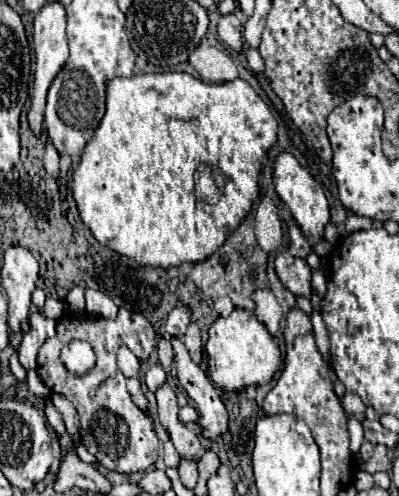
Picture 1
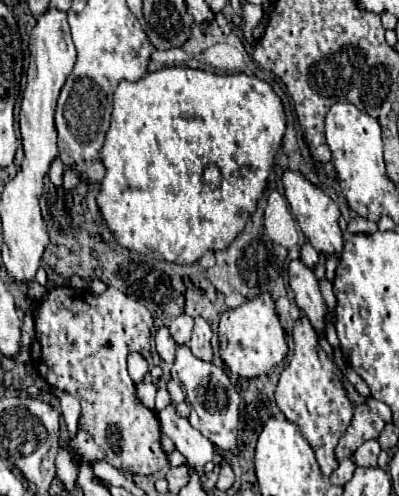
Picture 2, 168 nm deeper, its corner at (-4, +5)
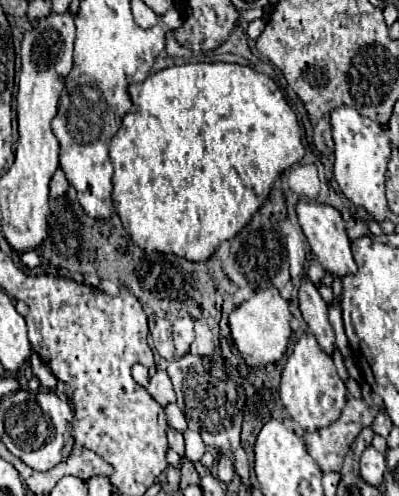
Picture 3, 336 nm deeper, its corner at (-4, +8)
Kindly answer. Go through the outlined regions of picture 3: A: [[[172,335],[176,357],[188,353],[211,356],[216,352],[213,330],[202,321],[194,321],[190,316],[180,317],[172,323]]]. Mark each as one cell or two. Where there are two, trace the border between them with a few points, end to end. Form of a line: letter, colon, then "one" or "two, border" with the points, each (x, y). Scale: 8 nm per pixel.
A: two, border (194, 321), (193, 339), (189, 347), (190, 352)

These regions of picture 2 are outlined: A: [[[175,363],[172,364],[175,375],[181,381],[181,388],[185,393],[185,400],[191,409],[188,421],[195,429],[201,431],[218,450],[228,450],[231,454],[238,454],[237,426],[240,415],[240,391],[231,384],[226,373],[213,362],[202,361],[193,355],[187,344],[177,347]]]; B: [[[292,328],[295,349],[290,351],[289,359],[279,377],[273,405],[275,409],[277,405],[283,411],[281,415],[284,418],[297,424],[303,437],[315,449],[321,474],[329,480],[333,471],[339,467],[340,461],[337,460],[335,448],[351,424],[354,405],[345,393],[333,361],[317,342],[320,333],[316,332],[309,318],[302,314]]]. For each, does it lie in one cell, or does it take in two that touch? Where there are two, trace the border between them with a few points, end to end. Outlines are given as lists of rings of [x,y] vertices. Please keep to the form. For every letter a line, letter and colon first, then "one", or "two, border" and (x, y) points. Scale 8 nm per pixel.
A: one
B: one

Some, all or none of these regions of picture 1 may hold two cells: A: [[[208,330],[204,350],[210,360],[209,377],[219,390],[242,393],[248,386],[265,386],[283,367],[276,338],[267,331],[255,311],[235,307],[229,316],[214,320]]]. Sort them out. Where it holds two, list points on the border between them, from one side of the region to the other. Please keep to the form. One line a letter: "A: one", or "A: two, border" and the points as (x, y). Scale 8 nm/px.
A: one

